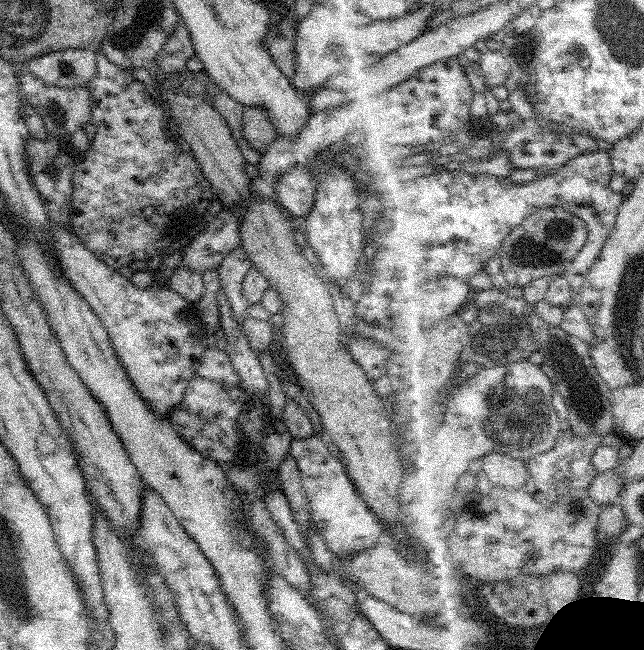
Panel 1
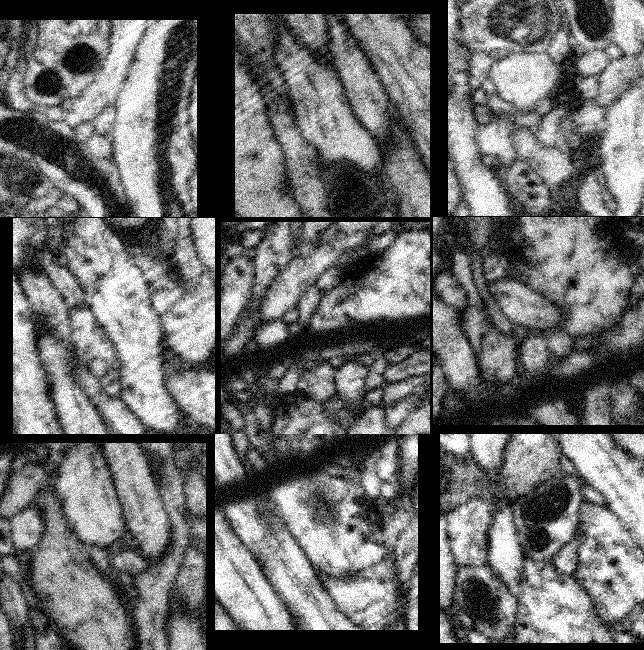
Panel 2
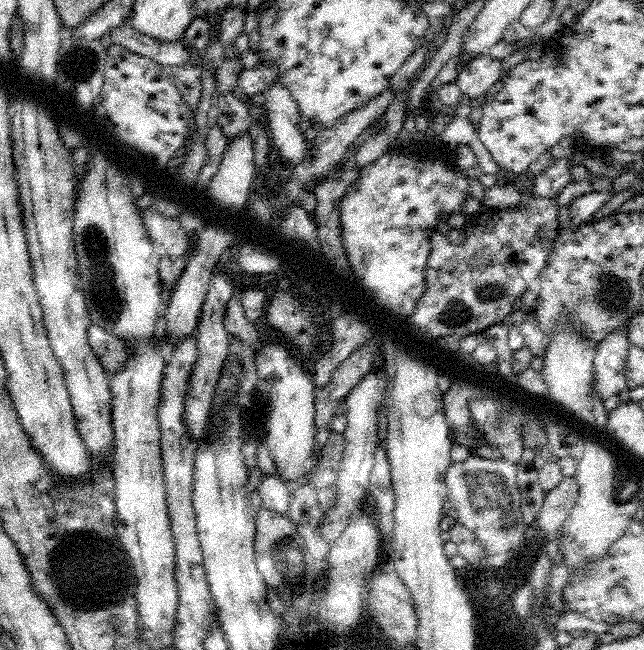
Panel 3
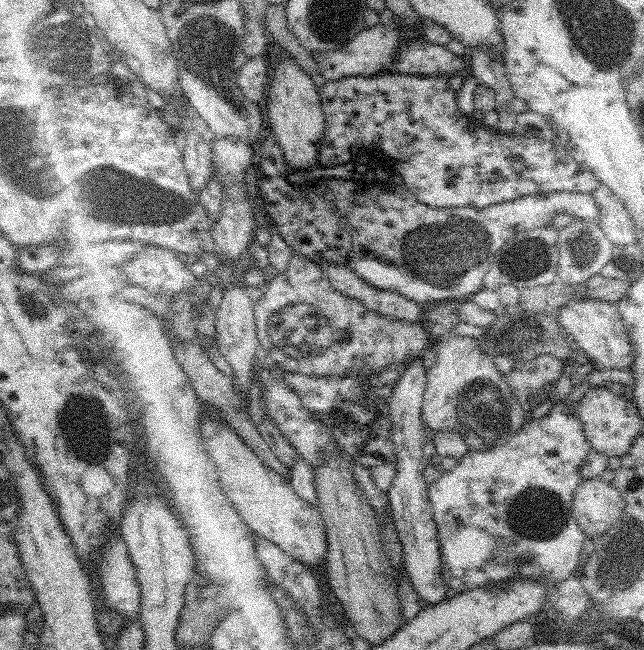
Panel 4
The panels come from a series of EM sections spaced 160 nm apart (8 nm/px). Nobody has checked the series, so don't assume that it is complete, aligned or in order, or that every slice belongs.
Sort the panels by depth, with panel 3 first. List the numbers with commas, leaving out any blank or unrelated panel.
3, 2, 1, 4

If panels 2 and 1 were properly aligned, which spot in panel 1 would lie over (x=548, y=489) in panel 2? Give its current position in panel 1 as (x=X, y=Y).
(x=130, y=20)

